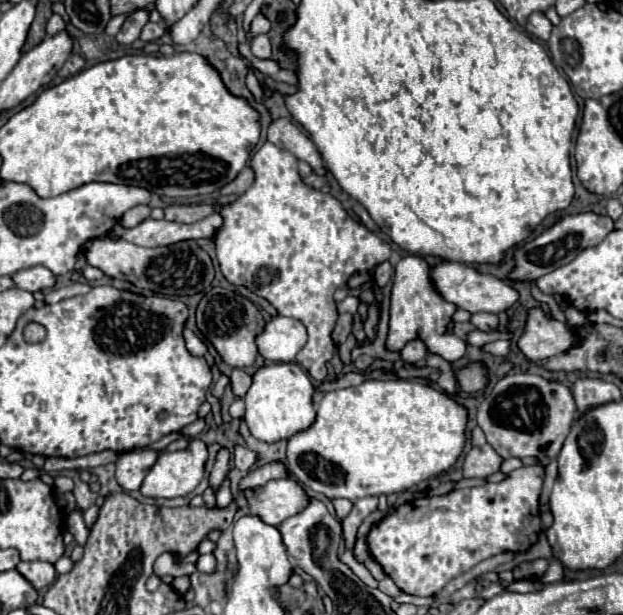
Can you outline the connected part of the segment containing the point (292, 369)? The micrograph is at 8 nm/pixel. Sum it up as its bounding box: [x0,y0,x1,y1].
[245,362,317,442]

